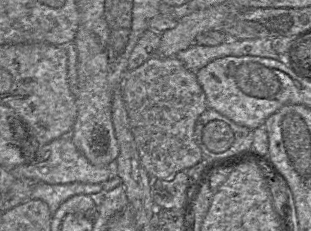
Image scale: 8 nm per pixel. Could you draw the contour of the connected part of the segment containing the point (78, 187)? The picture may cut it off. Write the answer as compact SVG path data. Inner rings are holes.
M72 182L66 184L36 183L30 199L44 201L53 215L68 198L77 194L98 194L103 191L101 183Z

